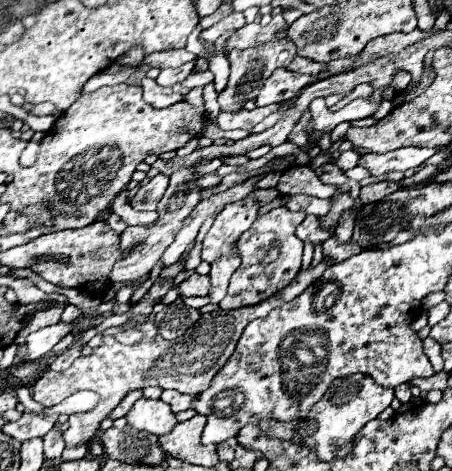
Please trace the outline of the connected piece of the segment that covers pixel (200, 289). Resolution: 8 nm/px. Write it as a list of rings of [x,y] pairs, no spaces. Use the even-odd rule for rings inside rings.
[[[194,272],[192,276],[188,276],[186,280],[182,280],[178,284],[178,292],[180,292],[180,296],[206,296],[208,286],[210,286],[210,278]]]

